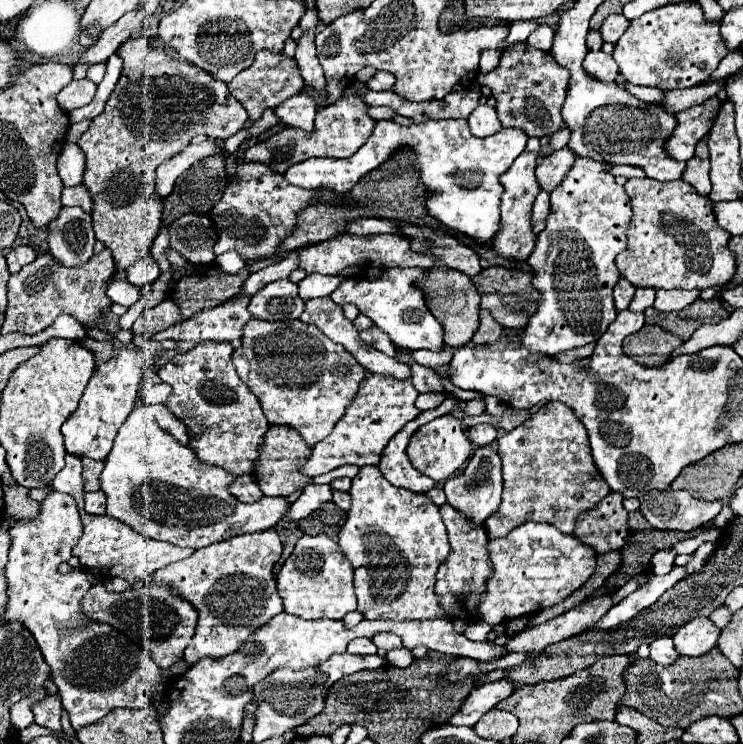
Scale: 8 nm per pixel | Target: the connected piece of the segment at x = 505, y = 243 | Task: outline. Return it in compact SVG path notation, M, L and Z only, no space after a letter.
M523 151L511 165L507 173L501 175L501 185L505 187L505 193L501 197L501 229L497 231L497 237L491 241L493 249L501 257L511 257L525 261L533 247L535 247L535 235L531 233L529 227L529 217L531 217L531 205L535 197L539 195L539 185L535 181L535 167L537 167L537 153L535 151Z

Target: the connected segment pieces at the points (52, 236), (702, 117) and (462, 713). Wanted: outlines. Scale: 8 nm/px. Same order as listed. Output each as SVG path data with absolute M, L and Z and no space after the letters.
M61 207L57 219L47 225L49 253L63 265L75 267L93 255L93 223L91 215L79 207Z
M711 97L707 103L677 113L677 127L663 145L665 153L675 161L689 161L693 157L697 141L703 139L713 127L719 105L721 101L717 97Z
M507 679L485 683L471 691L471 695L463 701L461 709L449 719L449 723L473 727L489 709L493 709L499 701L503 701L511 693L513 693L513 685Z

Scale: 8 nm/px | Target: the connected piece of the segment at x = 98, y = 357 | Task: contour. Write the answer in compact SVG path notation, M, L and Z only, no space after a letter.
M83 339L83 341L81 341L81 345L83 345L83 347L87 347L87 349L91 349L91 351L95 353L95 363L97 363L97 365L101 365L101 363L109 361L109 359L111 359L111 355L113 355L113 343L111 343L111 341Z

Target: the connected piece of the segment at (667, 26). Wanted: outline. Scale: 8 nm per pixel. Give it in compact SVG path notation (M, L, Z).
M677 3L677 5L665 5L655 11L649 11L641 15L639 19L633 19L629 23L629 29L621 35L621 39L615 43L613 59L619 65L619 75L633 83L633 85L647 85L657 89L687 89L703 83L719 65L719 61L727 55L727 47L721 41L719 35L719 23L709 23L703 17L703 9L699 5L689 3Z

